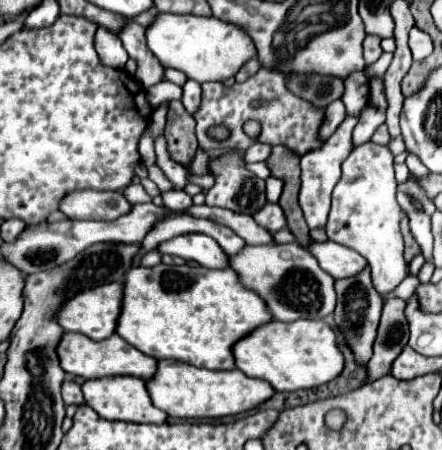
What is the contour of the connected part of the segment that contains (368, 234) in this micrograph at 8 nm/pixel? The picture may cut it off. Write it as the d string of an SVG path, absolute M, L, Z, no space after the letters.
M372 141L354 147L342 165L342 177L332 193L332 209L326 223L330 241L358 251L370 265L372 285L380 295L392 293L408 275L404 253L404 241L400 233L402 209L396 203L396 179L394 179L394 155L388 147Z

